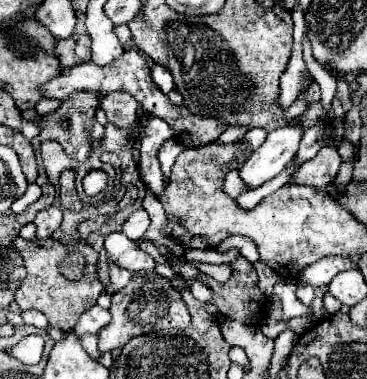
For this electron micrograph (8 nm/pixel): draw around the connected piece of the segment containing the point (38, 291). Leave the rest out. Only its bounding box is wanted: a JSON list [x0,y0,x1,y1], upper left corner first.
[16,237,104,331]

